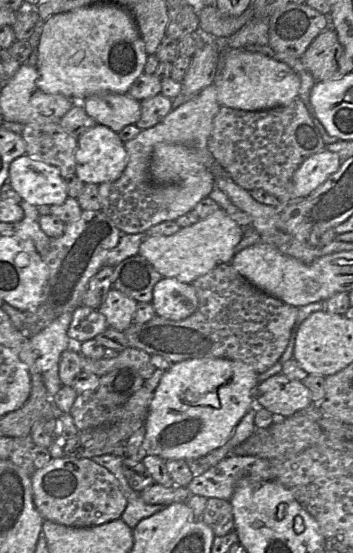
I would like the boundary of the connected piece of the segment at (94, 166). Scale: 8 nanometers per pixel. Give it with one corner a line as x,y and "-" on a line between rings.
96,123
78,136
75,177
83,183
113,182
127,162
125,142
109,127

